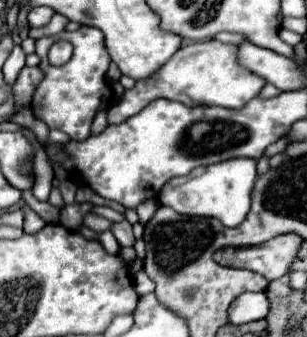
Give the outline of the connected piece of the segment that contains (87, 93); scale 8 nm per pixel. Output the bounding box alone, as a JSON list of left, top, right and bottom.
[32,27,111,141]

